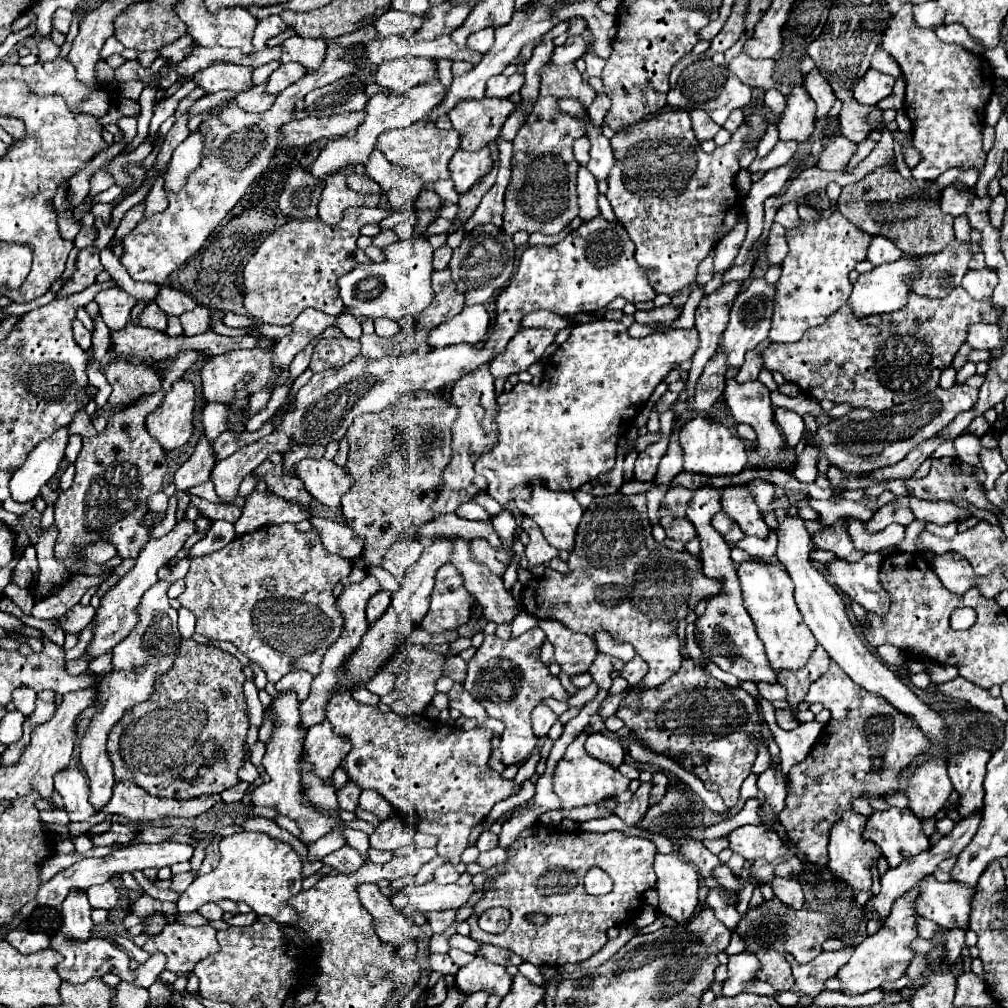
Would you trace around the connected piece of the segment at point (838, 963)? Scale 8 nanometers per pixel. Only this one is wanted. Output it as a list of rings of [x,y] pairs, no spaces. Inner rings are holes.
[[[846,939],[844,941],[846,947],[842,951],[830,953],[830,951],[822,951],[814,961],[805,965],[796,963],[791,955],[787,955],[786,959],[792,966],[792,973],[796,977],[796,985],[788,991],[776,991],[774,999],[782,1005],[782,1007],[792,1007],[798,1003],[798,997],[808,993],[808,995],[818,995],[824,991],[824,981],[830,979],[832,975],[836,975],[836,971],[850,959],[854,941]]]

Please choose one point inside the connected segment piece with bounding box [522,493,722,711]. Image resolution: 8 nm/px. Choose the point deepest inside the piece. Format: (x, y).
(616, 596)

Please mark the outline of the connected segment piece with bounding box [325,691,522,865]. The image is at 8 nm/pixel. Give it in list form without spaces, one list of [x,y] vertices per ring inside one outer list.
[[[336,691],[325,707],[326,719],[334,732],[348,737],[352,751],[344,757],[340,767],[346,771],[348,779],[354,781],[360,789],[378,791],[400,815],[410,815],[412,823],[422,833],[434,833],[438,837],[438,855],[458,865],[462,851],[468,847],[468,835],[482,819],[490,813],[490,809],[516,793],[522,791],[514,779],[504,779],[500,773],[490,771],[486,767],[490,757],[490,729],[452,729],[446,735],[440,735],[442,723],[438,719],[428,719],[424,713],[420,715],[396,715],[392,711],[382,713],[378,707],[362,705],[352,699],[348,691]]]

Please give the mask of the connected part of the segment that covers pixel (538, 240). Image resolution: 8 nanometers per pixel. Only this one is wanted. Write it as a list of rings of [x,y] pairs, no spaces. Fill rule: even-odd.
[[[560,231],[558,235],[542,235],[542,233],[532,233],[528,239],[528,245],[554,245],[558,241],[564,239],[564,231]]]

